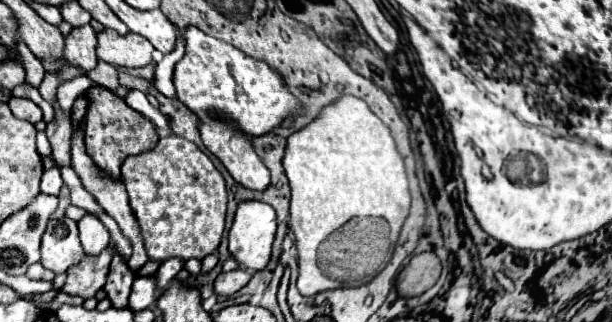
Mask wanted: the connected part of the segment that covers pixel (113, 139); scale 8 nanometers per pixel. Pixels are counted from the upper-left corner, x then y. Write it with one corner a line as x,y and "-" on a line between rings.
104,85
90,87
84,97
88,99
88,111
84,117
84,143
86,153
90,159
112,179
120,179
120,167
122,161
128,155
138,155
144,151
150,151
158,143
156,127
150,119
146,119
142,113
130,109
122,97
106,89

